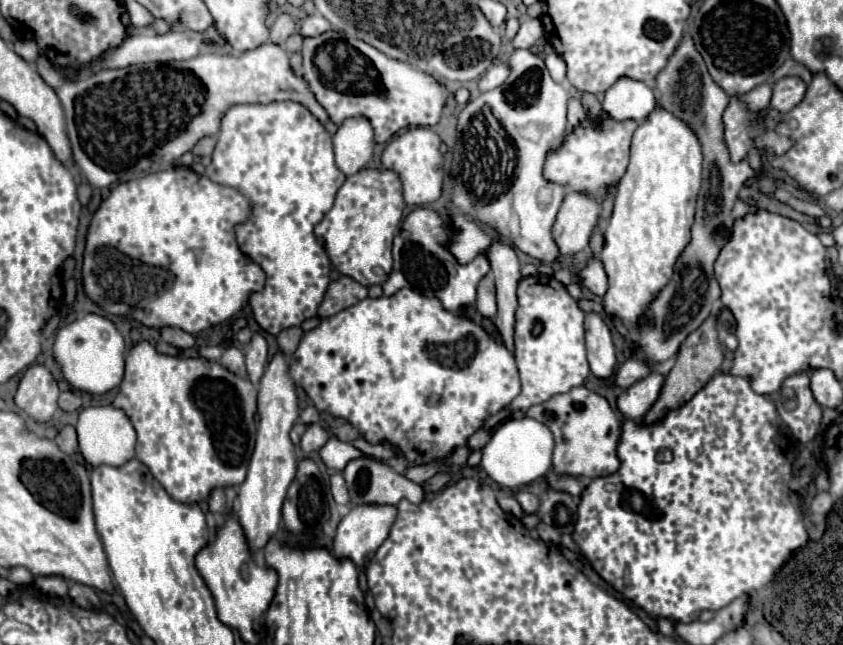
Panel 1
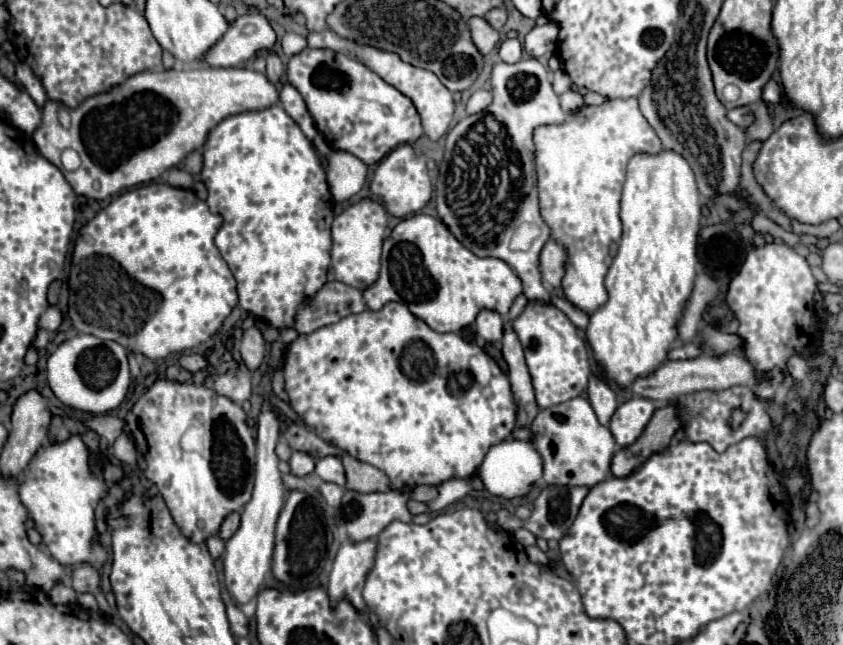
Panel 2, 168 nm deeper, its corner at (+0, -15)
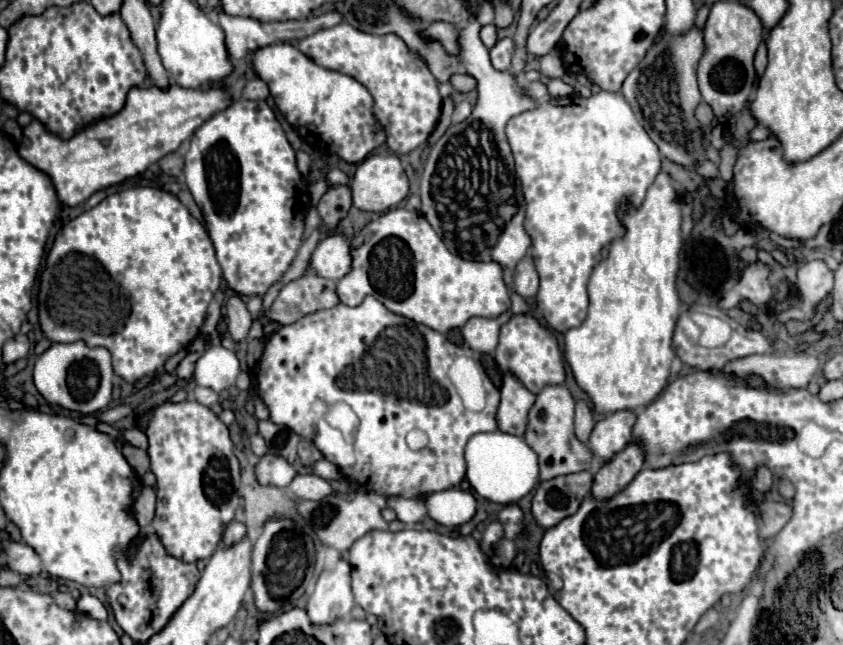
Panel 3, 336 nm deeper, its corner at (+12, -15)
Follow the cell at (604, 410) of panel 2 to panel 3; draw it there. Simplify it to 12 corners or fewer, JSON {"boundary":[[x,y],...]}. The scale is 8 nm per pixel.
{"boundary":[[576,402],[574,434],[588,444],[594,428],[592,408]]}

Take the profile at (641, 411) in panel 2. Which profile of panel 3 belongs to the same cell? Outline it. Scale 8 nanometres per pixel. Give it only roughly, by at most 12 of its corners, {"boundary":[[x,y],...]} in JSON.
{"boundary":[[636,414],[598,420],[588,440],[602,462],[628,446]]}

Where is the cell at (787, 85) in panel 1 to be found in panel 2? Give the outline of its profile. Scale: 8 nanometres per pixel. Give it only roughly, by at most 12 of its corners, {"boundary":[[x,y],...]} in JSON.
{"boundary":[[774,80],[764,86],[762,98],[768,104],[782,104],[780,84]]}

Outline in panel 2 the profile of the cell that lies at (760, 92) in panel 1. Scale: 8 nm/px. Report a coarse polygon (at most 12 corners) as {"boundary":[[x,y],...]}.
{"boundary":[[748,106],[728,112],[736,126],[748,128],[754,122],[754,112]]}

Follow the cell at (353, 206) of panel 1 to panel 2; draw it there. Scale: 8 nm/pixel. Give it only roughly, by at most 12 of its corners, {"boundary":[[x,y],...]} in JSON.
{"boundary":[[370,198],[334,218],[336,280],[378,280],[388,210]]}

